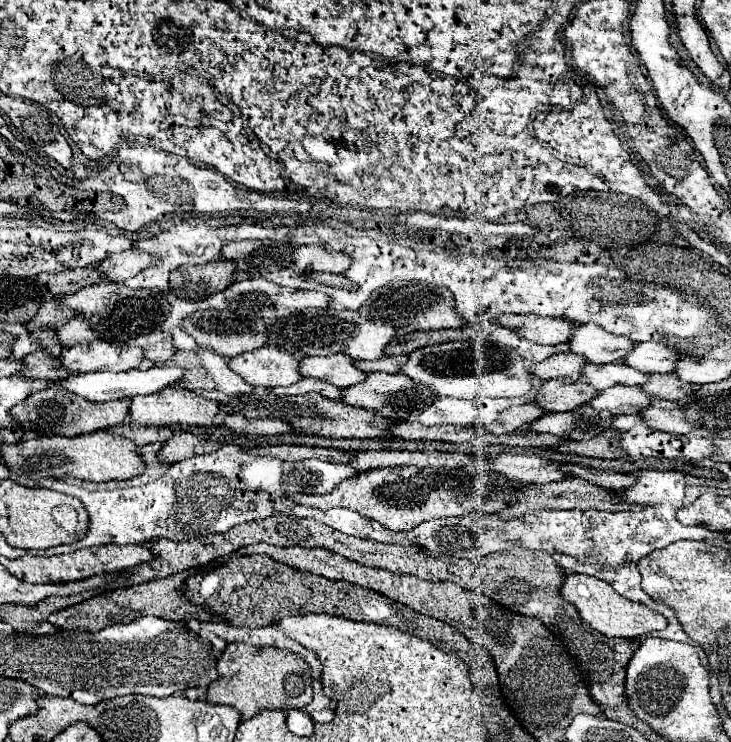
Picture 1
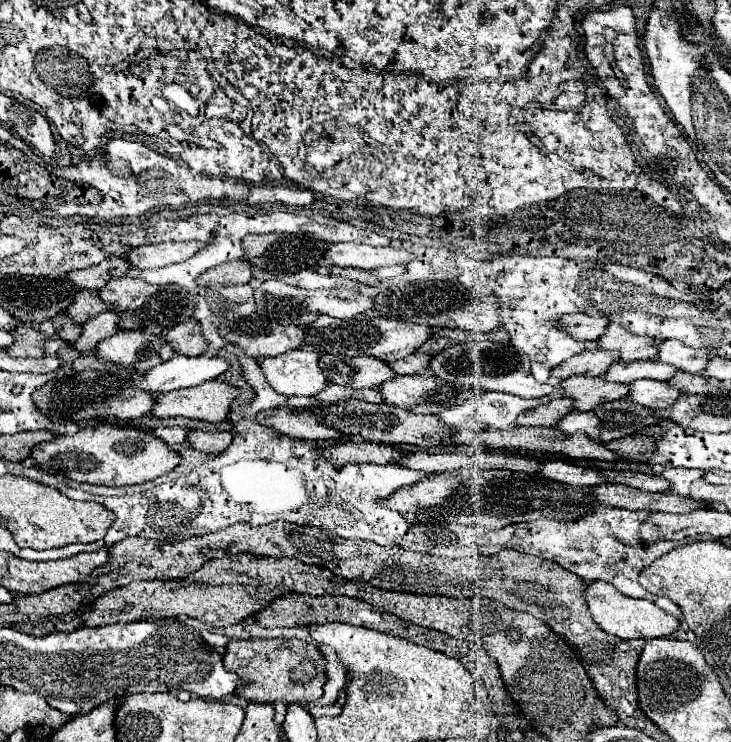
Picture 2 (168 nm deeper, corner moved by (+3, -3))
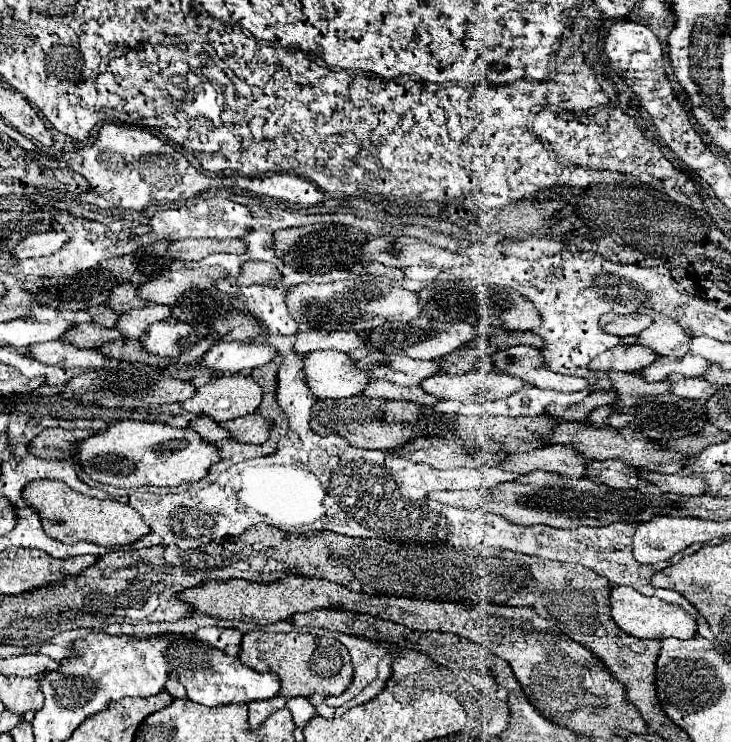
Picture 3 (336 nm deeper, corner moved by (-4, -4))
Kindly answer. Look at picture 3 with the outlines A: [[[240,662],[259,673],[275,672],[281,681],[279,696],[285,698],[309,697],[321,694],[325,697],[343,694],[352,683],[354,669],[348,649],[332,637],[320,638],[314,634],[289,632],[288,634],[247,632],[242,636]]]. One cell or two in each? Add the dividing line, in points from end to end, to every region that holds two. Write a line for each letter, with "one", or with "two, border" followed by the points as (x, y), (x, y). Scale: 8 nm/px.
A: one

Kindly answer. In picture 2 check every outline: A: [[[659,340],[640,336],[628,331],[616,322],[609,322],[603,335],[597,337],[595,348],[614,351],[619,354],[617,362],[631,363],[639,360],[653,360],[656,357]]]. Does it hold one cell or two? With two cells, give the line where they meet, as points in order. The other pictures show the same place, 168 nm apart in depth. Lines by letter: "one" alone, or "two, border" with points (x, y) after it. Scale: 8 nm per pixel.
A: one

